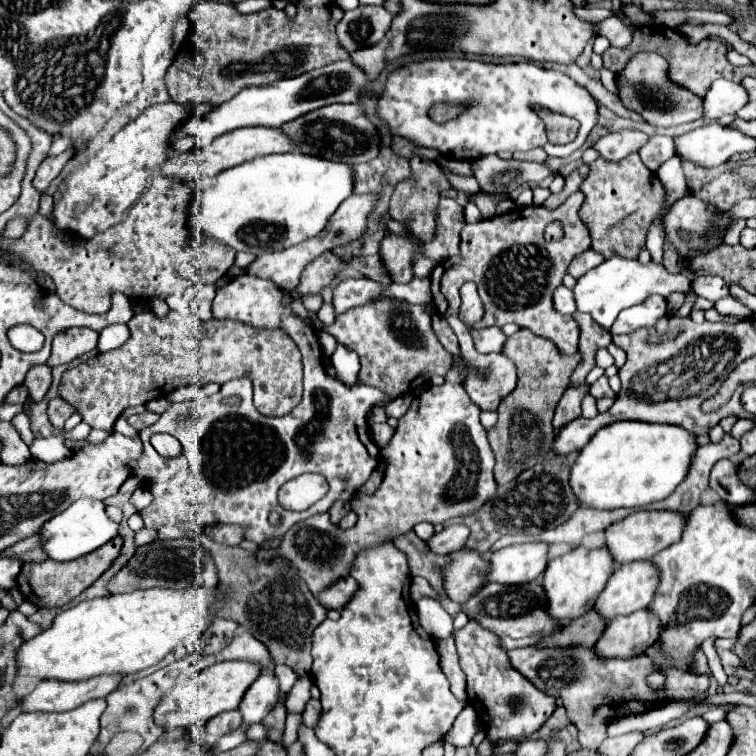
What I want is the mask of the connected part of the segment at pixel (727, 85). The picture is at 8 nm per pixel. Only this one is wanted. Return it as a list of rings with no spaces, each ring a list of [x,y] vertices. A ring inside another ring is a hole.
[[[716,80],[704,96],[704,118],[716,120],[724,114],[736,114],[748,102],[748,94],[742,84],[730,80]]]

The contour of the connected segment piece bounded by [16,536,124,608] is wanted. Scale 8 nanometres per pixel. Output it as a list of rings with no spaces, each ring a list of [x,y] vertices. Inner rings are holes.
[[[116,536],[110,544],[104,544],[104,548],[96,548],[96,552],[90,552],[88,556],[82,556],[80,560],[72,562],[56,562],[56,560],[44,560],[38,564],[24,564],[16,582],[24,596],[24,600],[30,600],[36,608],[60,608],[68,602],[72,602],[80,592],[84,592],[88,586],[92,586],[108,568],[110,564],[120,556],[122,550],[122,536]]]

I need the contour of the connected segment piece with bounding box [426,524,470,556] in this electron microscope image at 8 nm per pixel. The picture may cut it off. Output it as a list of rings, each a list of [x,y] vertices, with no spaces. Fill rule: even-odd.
[[[456,524],[456,526],[448,526],[448,528],[444,528],[442,532],[434,534],[426,544],[428,544],[428,548],[430,548],[432,552],[446,556],[448,552],[454,552],[456,548],[460,548],[460,546],[466,542],[468,534],[470,534],[470,532],[468,532],[466,526]]]

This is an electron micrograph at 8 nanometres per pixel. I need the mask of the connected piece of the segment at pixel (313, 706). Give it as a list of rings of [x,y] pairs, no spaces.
[[[310,698],[308,704],[306,704],[306,710],[304,710],[304,714],[302,714],[304,724],[310,726],[310,728],[314,728],[314,722],[316,722],[318,714],[320,714],[320,702],[314,700],[314,698]]]

